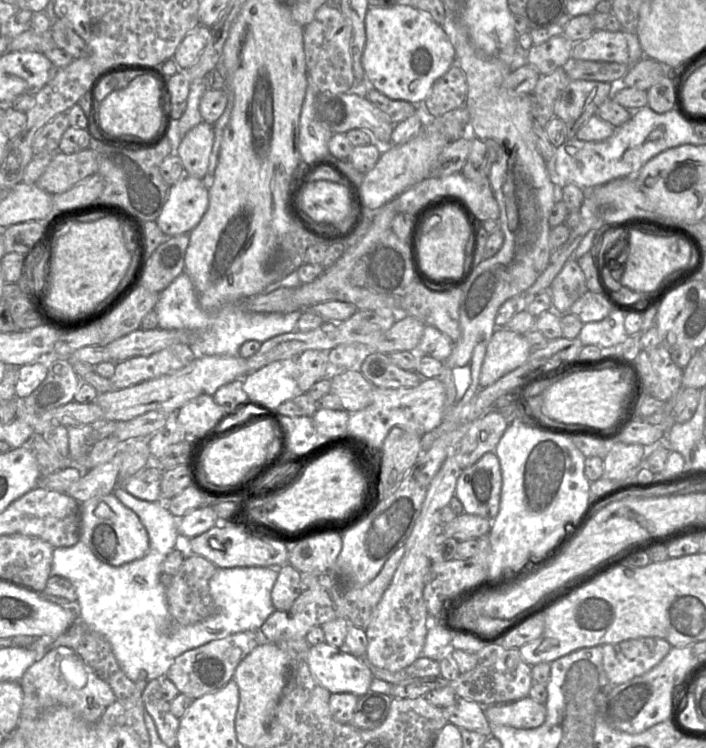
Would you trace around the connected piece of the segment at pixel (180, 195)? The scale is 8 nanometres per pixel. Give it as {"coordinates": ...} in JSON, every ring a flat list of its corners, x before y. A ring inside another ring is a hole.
{"coordinates":[[185,175,170,186,156,223,166,237,189,234,209,205,209,182]]}

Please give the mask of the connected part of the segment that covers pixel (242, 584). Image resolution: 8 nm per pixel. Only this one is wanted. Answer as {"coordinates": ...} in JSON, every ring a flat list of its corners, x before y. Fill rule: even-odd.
{"coordinates":[[123,487,116,488,113,494,138,516,145,527,149,538,147,554,141,559,114,567,100,561,82,540,71,547,54,548,50,575,66,578,74,586,79,621,60,636,39,637,26,648,37,651,37,660,48,650,60,646,77,649,81,621,110,643,122,671,142,693,149,681,164,678,182,653,238,632,259,630,276,610,271,592,278,577,278,569,257,566,217,568,209,580,209,591,214,603,213,615,195,624,181,625,168,611,166,588,160,583,159,575,166,556,172,550,181,551,184,558,194,555,190,549,190,539,179,534,178,520,169,512,163,500,141,500],[141,670,146,672,145,680,140,678]]}

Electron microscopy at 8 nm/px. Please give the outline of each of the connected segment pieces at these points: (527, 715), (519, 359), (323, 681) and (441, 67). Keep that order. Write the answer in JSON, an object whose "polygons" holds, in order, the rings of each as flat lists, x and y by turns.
{"polygons":[[[527,696,510,703,486,706,484,713,490,724,531,729,544,723,546,705]],[[496,328,491,336,479,375,479,387,485,388,526,362,531,354,524,335]],[[326,642,311,646,307,663,312,675,330,693,353,693,358,697,370,691,373,674,364,658,358,658,347,651,329,645]],[[409,4,369,7,361,63,367,85,386,97,421,106,433,84,456,63,456,53,442,26]]]}

